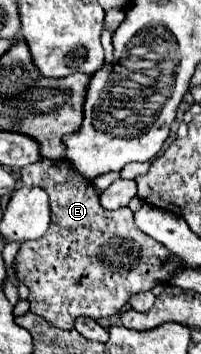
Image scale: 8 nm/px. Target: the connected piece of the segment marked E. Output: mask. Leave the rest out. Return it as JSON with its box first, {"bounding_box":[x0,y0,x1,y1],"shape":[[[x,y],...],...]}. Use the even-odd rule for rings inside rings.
{"bounding_box":[16,159,182,329],"shape":[[[42,159],[40,163],[32,163],[22,169],[22,183],[30,187],[42,187],[52,203],[52,223],[46,235],[42,239],[24,243],[16,255],[18,279],[30,289],[30,311],[44,317],[50,325],[72,329],[74,319],[80,315],[92,319],[112,317],[120,313],[120,307],[128,303],[130,295],[150,291],[156,281],[166,283],[170,275],[182,269],[182,263],[172,253],[168,253],[164,245],[156,243],[152,237],[136,227],[134,215],[128,207],[116,211],[104,209],[100,205],[98,191],[94,191],[92,183],[84,175],[80,175],[70,165],[70,161]]]}

